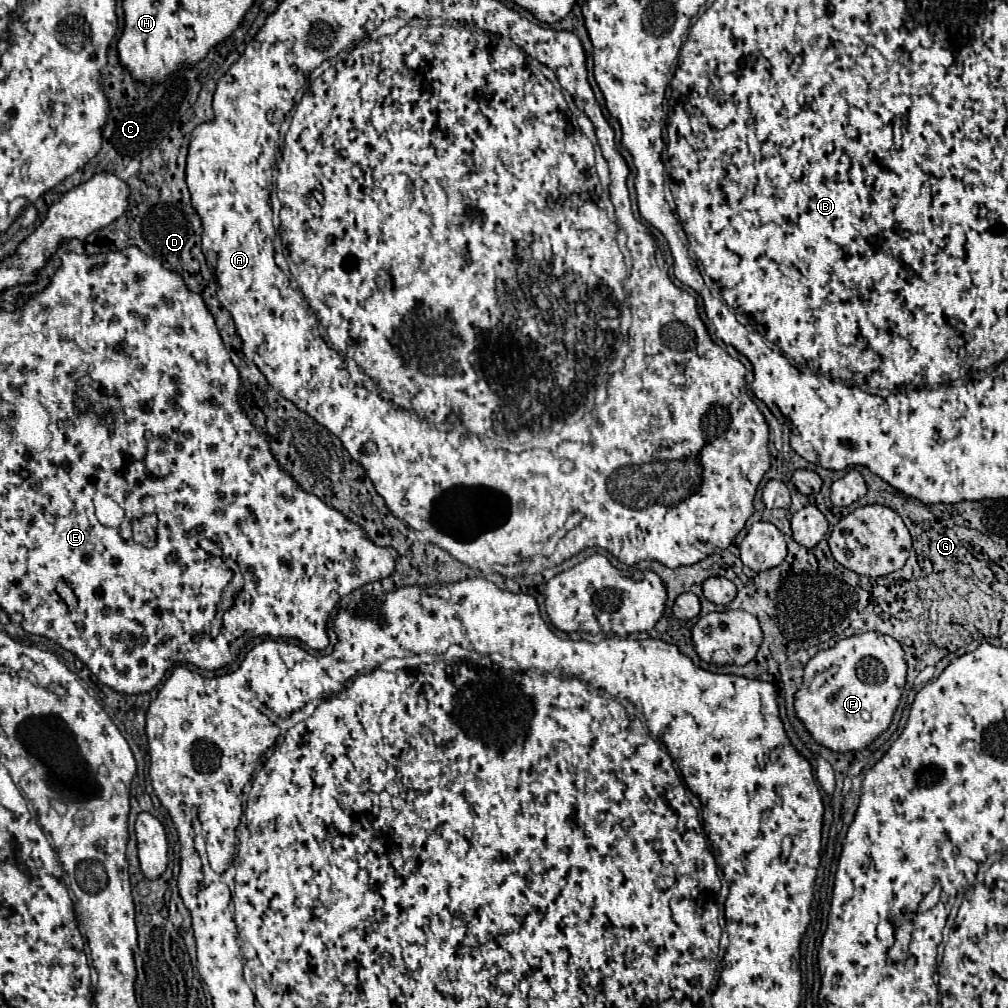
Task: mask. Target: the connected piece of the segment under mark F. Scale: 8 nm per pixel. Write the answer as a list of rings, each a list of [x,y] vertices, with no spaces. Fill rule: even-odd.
[[[864,632],[844,640],[838,640],[828,650],[818,652],[810,662],[804,666],[802,686],[794,694],[794,710],[796,718],[804,724],[808,734],[814,738],[816,744],[830,748],[832,752],[852,752],[862,750],[870,742],[874,742],[892,722],[892,716],[900,704],[902,690],[906,684],[906,660],[902,646],[886,634],[878,632]],[[862,662],[862,680],[858,678],[858,664]]]

